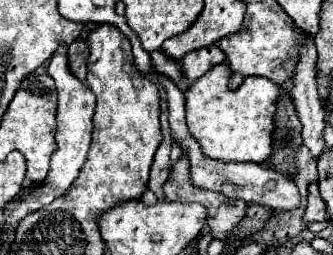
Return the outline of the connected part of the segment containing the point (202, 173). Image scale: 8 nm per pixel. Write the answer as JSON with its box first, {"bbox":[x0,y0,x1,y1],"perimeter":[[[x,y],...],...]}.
{"bbox":[159,77,301,209],"perimeter":[[[159,77],[159,81],[163,83],[165,91],[167,91],[167,101],[169,101],[169,125],[173,131],[173,139],[177,139],[181,143],[183,153],[189,155],[191,159],[191,179],[193,185],[201,187],[201,189],[209,189],[209,191],[219,191],[225,197],[231,199],[243,199],[245,203],[259,203],[265,205],[269,209],[295,209],[301,203],[301,195],[299,189],[295,187],[295,183],[279,173],[275,173],[269,167],[261,167],[257,163],[227,163],[227,161],[213,161],[207,155],[201,153],[199,143],[189,135],[187,127],[185,127],[185,95],[183,91],[167,77]]]}

